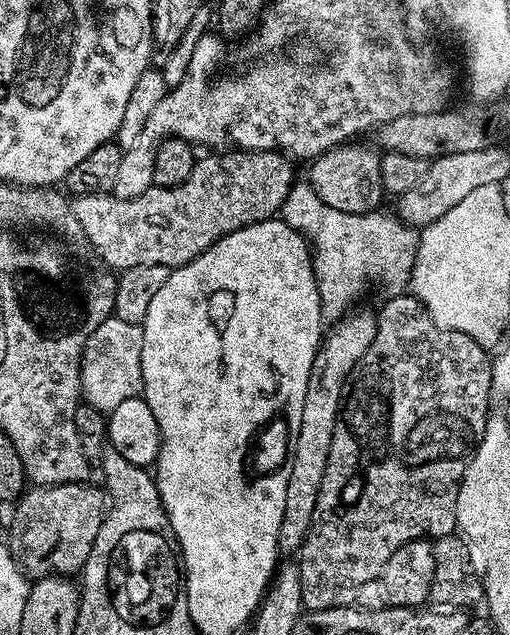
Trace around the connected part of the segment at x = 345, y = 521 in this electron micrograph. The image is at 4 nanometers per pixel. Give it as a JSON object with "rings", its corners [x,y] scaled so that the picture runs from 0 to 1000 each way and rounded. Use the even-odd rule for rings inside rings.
{"rings":[[[773,463],[773,465],[767,465],[767,466],[765,466],[765,468],[763,468],[763,471],[765,471],[765,474],[761,474],[761,476],[759,476],[759,479],[757,479],[757,480],[753,480],[753,482],[751,482],[751,485],[749,485],[749,487],[745,487],[745,488],[743,488],[743,487],[739,487],[739,491],[737,491],[737,496],[739,496],[739,501],[741,501],[741,524],[739,524],[739,526],[737,526],[737,532],[729,532],[729,545],[722,545],[722,551],[720,551],[720,553],[718,553],[718,554],[716,554],[716,557],[712,557],[712,559],[710,559],[710,562],[708,562],[708,564],[706,564],[706,567],[704,567],[704,570],[702,570],[702,575],[698,575],[698,576],[696,576],[696,580],[694,580],[694,581],[690,581],[690,584],[686,584],[686,597],[684,597],[684,598],[680,598],[680,602],[678,602],[678,616],[676,616],[676,619],[675,619],[675,622],[673,622],[673,625],[671,625],[671,638],[669,638],[669,639],[667,639],[667,646],[665,646],[665,647],[663,647],[663,663],[661,663],[661,665],[659,665],[659,677],[657,677],[657,679],[655,679],[655,682],[653,682],[653,683],[651,683],[651,702],[649,702],[649,704],[647,704],[647,707],[645,707],[645,709],[643,709],[643,734],[635,734],[635,759],[627,759],[627,784],[620,784],[620,803],[612,803],[612,828],[610,828],[610,830],[608,830],[608,833],[606,833],[606,835],[604,835],[604,841],[602,841],[602,843],[600,843],[600,850],[598,850],[598,852],[596,852],[596,854],[594,854],[594,855],[592,855],[592,861],[590,861],[590,865],[588,865],[588,868],[586,868],[586,869],[584,869],[584,871],[582,871],[582,876],[580,876],[580,887],[582,887],[582,890],[584,890],[584,896],[586,896],[586,898],[588,898],[588,923],[590,923],[590,924],[592,924],[592,954],[594,954],[594,959],[600,959],[600,961],[643,961],[643,954],[675,954],[675,953],[676,953],[676,951],[690,951],[690,950],[696,950],[696,946],[700,946],[700,942],[702,942],[702,931],[704,931],[704,929],[706,929],[706,923],[714,923],[714,917],[729,917],[729,915],[731,915],[731,913],[737,913],[737,912],[743,912],[743,909],[747,909],[747,904],[749,904],[749,899],[751,899],[751,898],[753,898],[753,891],[755,891],[755,890],[757,890],[757,887],[759,887],[759,885],[761,885],[761,879],[769,879],[769,872],[776,872],[776,866],[784,866],[784,860],[792,860],[792,858],[794,858],[794,857],[798,857],[798,855],[800,855],[800,854],[808,854],[808,852],[810,852],[810,850],[824,850],[824,849],[829,849],[829,847],[857,847],[857,846],[861,846],[861,844],[878,844],[878,843],[884,843],[884,839],[888,839],[888,838],[890,838],[890,836],[892,836],[892,833],[896,833],[896,828],[898,828],[898,817],[896,817],[896,816],[894,816],[894,784],[896,784],[896,783],[898,783],[898,767],[900,767],[900,765],[902,765],[902,759],[904,759],[904,757],[906,757],[906,748],[908,748],[908,746],[910,746],[910,745],[912,745],[912,743],[914,743],[914,737],[916,737],[916,735],[918,735],[918,732],[920,732],[920,731],[922,731],[922,720],[924,720],[924,718],[927,718],[927,715],[929,715],[929,707],[931,707],[931,706],[935,706],[935,702],[937,702],[937,694],[939,694],[939,693],[943,693],[943,691],[945,691],[945,685],[947,685],[947,683],[949,683],[949,677],[951,677],[951,676],[953,676],[953,663],[955,663],[955,660],[957,660],[957,657],[959,657],[959,655],[961,655],[961,654],[963,654],[963,649],[965,649],[965,644],[961,644],[961,630],[963,630],[963,631],[965,631],[965,606],[967,606],[967,603],[969,603],[969,587],[967,587],[967,584],[965,584],[965,567],[963,567],[963,562],[959,562],[959,564],[957,564],[957,562],[953,562],[953,554],[951,554],[951,551],[949,551],[949,550],[945,550],[945,548],[951,548],[951,546],[947,546],[947,543],[945,543],[945,542],[943,542],[943,540],[939,540],[939,537],[935,537],[935,535],[927,535],[927,534],[925,534],[925,531],[924,531],[924,529],[920,529],[920,528],[918,528],[918,526],[910,526],[910,524],[908,524],[908,523],[896,523],[896,521],[894,521],[894,520],[878,520],[878,518],[876,518],[876,517],[865,517],[865,515],[863,515],[863,513],[855,513],[855,507],[847,507],[847,501],[845,501],[845,499],[843,499],[843,496],[841,496],[841,494],[839,494],[839,488],[837,488],[837,487],[835,487],[835,485],[833,485],[833,482],[831,482],[831,480],[829,480],[829,479],[827,479],[827,474],[825,474],[825,472],[822,472],[822,471],[820,471],[820,468],[818,468],[818,466],[814,466],[814,465],[810,465],[810,463]]]}

